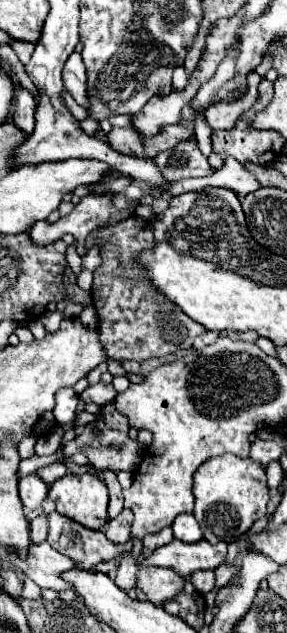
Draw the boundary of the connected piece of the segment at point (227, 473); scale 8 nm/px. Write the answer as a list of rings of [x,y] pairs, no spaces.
[[[217,455],[205,461],[195,473],[195,519],[203,529],[203,537],[209,543],[217,543],[221,539],[241,537],[251,529],[251,525],[267,513],[269,491],[267,491],[267,475],[259,461],[237,455]]]

